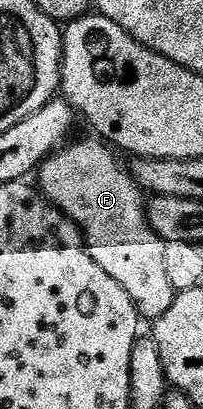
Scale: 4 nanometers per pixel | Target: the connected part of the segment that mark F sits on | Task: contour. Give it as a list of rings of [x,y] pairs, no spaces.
[[[74,139],[63,145],[58,152],[51,153],[37,170],[36,185],[47,201],[51,201],[68,220],[82,230],[84,244],[92,259],[96,259],[96,263],[100,263],[100,267],[104,267],[104,271],[108,271],[108,275],[112,275],[112,279],[116,279],[116,283],[128,291],[132,303],[138,309],[139,318],[146,320],[147,317],[147,322],[153,323],[160,319],[160,315],[164,315],[164,311],[168,311],[168,307],[172,307],[176,292],[168,279],[168,270],[164,268],[166,242],[161,241],[152,231],[146,218],[147,198],[144,190],[134,180],[134,174],[124,161],[122,165],[123,158],[107,142],[93,140]]]

